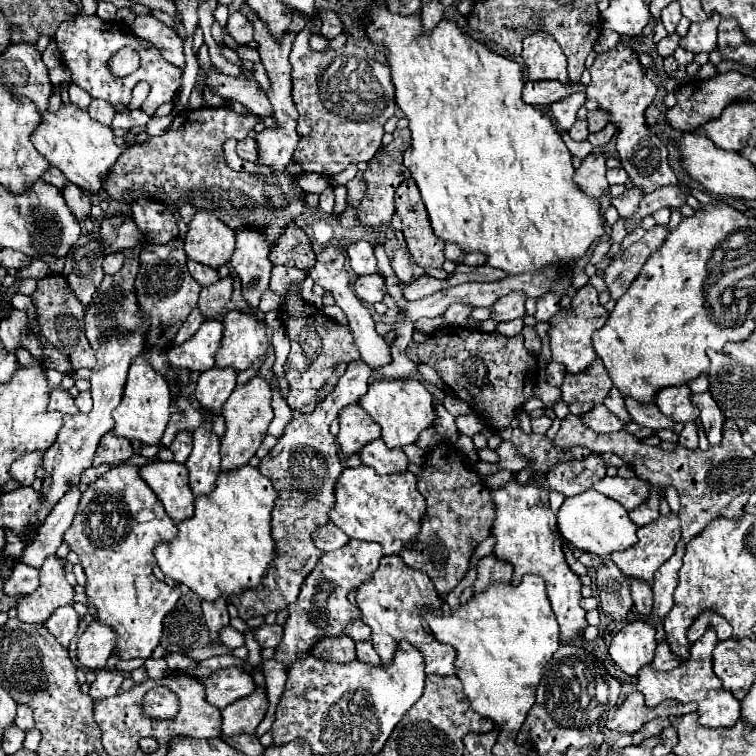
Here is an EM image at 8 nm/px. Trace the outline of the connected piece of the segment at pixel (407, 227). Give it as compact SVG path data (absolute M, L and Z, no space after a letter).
M407 179L399 185L395 193L395 209L403 221L403 235L415 263L423 269L427 267L439 269L445 261L443 255L445 243L433 233L423 199L413 179Z

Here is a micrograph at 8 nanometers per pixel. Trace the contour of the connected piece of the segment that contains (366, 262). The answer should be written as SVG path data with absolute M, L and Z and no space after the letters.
M357 241L347 249L349 265L357 275L373 275L377 273L377 261L373 255L373 245L367 241Z

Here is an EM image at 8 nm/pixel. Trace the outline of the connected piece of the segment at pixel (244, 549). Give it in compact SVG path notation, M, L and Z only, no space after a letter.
M251 465L233 471L219 471L213 493L195 497L195 515L177 523L177 537L157 545L153 551L161 571L185 583L205 601L219 595L239 595L243 589L257 587L275 555L271 537L271 511L277 491L271 481Z

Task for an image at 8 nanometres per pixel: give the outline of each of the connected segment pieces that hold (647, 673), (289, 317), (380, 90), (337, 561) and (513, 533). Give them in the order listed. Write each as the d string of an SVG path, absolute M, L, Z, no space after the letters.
M707 629L705 635L691 645L689 659L683 661L679 667L675 667L671 671L657 671L651 665L641 667L641 671L637 675L639 677L637 689L645 695L645 705L655 707L665 699L675 699L679 703L695 701L697 711L699 711L699 723L703 727L733 727L737 723L737 719L741 717L741 703L733 697L731 691L727 691L721 685L717 675L713 675L713 655L711 653L717 643L719 643L719 639L717 639L715 631Z
M275 265L271 275L271 289L285 297L283 303L283 325L287 331L287 337L291 341L291 351L285 363L285 379L289 383L289 393L285 397L287 405L299 413L311 413L317 405L317 391L323 389L327 379L333 375L333 367L339 361L355 361L359 357L357 345L353 341L353 335L349 327L339 325L337 321L329 319L321 309L317 309L311 303L305 303L297 295L289 293L291 283L303 283L305 271L295 267L283 267Z
M311 23L297 35L291 51L291 81L293 81L293 103L299 111L299 145L291 163L301 165L305 173L319 173L333 177L341 173L347 165L357 165L361 161L371 161L381 147L383 125L395 115L395 91L389 79L389 67L375 61L357 45L345 45L339 51L311 51L307 41L311 37Z
M351 539L345 547L337 551L323 553L321 559L317 561L317 567L305 579L299 599L287 607L289 617L285 623L285 635L277 645L275 659L285 667L291 667L293 659L297 659L297 655L307 653L319 637L339 635L343 633L345 625L357 621L361 611L357 609L357 605L351 605L347 601L347 595L349 591L357 589L361 583L371 579L371 575L379 567L381 557L383 557L383 547L379 543L357 541L357 539Z
M515 473L501 489L491 489L495 503L495 521L491 525L491 535L495 537L497 559L509 561L515 567L513 581L517 583L525 573L535 573L545 579L547 595L561 629L561 641L573 641L581 637L581 627L587 627L585 609L581 609L581 579L571 571L565 561L563 541L557 535L555 513L549 507L549 491L537 487L533 481L519 485Z

